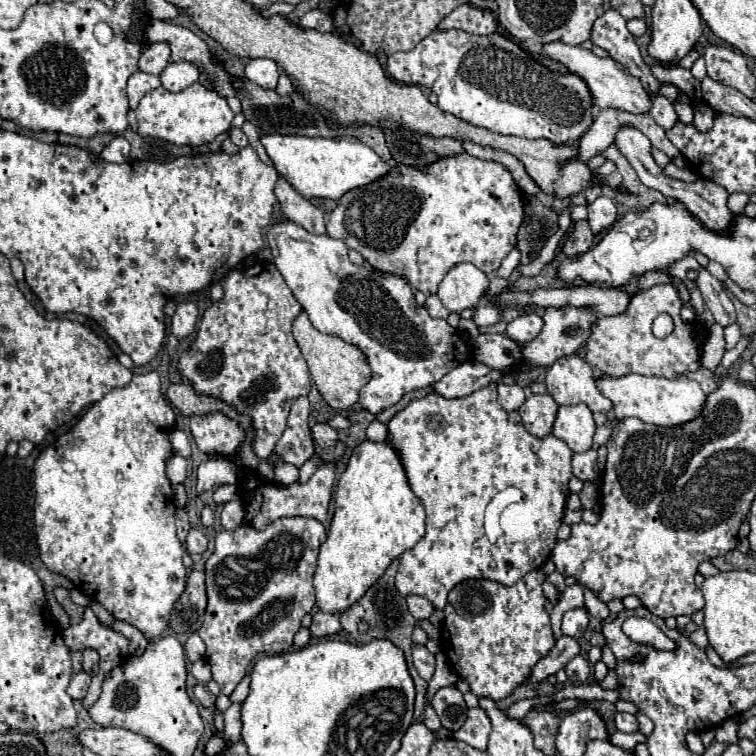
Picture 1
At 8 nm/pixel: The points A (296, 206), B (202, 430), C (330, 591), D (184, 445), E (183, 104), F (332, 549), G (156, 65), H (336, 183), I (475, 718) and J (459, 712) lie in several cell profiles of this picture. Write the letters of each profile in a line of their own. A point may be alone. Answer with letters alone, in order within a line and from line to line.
A
B
C F
D
E
G
H
I
J

